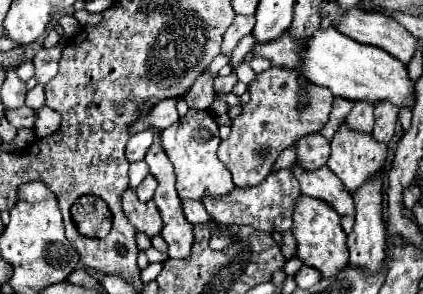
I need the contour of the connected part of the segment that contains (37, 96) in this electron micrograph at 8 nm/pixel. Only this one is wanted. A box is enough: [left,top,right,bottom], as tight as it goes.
[26,85,45,109]

